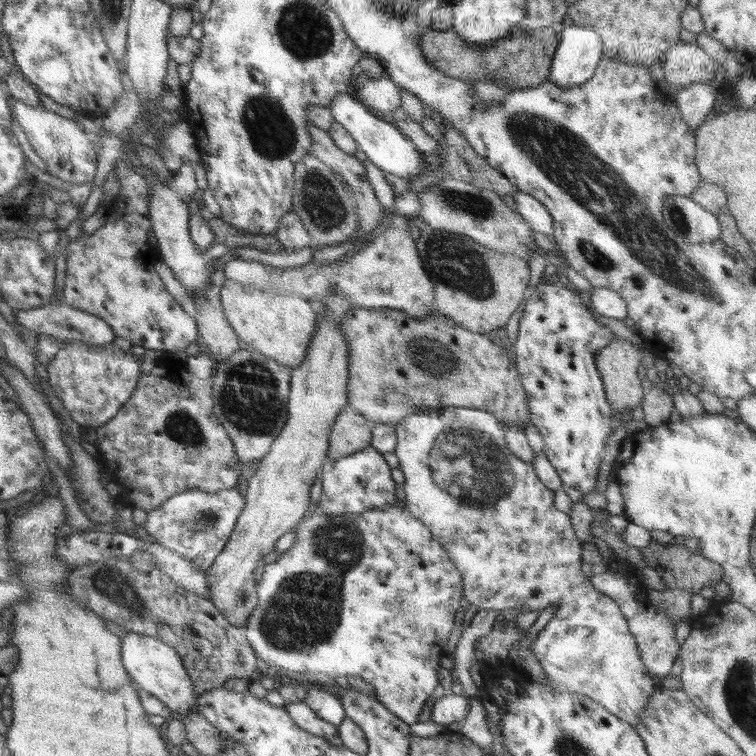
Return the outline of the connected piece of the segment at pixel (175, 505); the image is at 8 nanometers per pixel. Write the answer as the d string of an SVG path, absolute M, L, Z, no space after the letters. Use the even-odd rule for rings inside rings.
M234 487L216 493L184 490L166 499L155 510L148 511L143 527L159 545L179 553L198 570L206 572L212 561L224 550L244 505L244 496Z

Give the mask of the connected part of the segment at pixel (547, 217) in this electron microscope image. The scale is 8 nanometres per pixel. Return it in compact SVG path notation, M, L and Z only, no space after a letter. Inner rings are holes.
M518 191L513 196L518 213L531 225L531 229L551 238L554 232L554 227L552 227L554 220L552 220L550 211L530 194Z

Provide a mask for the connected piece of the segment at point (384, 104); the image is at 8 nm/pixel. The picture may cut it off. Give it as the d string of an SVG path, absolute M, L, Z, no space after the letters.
M388 76L369 79L358 89L358 99L362 105L372 107L385 115L400 108L400 87Z

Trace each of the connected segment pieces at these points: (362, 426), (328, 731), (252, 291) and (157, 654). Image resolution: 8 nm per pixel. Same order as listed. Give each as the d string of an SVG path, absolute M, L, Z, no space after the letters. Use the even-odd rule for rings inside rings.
M352 406L340 411L329 436L327 460L338 461L365 450L372 440L372 424Z
M304 701L288 704L285 710L301 730L313 736L329 740L339 734L336 726L320 718Z
M225 277L220 290L220 302L228 323L250 349L257 350L265 357L291 369L304 360L308 344L316 330L318 316L304 297L280 292L274 286L258 288L256 284L242 284Z
M129 631L122 638L121 658L126 672L137 688L146 690L159 698L171 710L171 713L186 715L190 711L197 710L199 695L194 692L192 680L182 664L182 658L172 646L164 644L162 640Z

